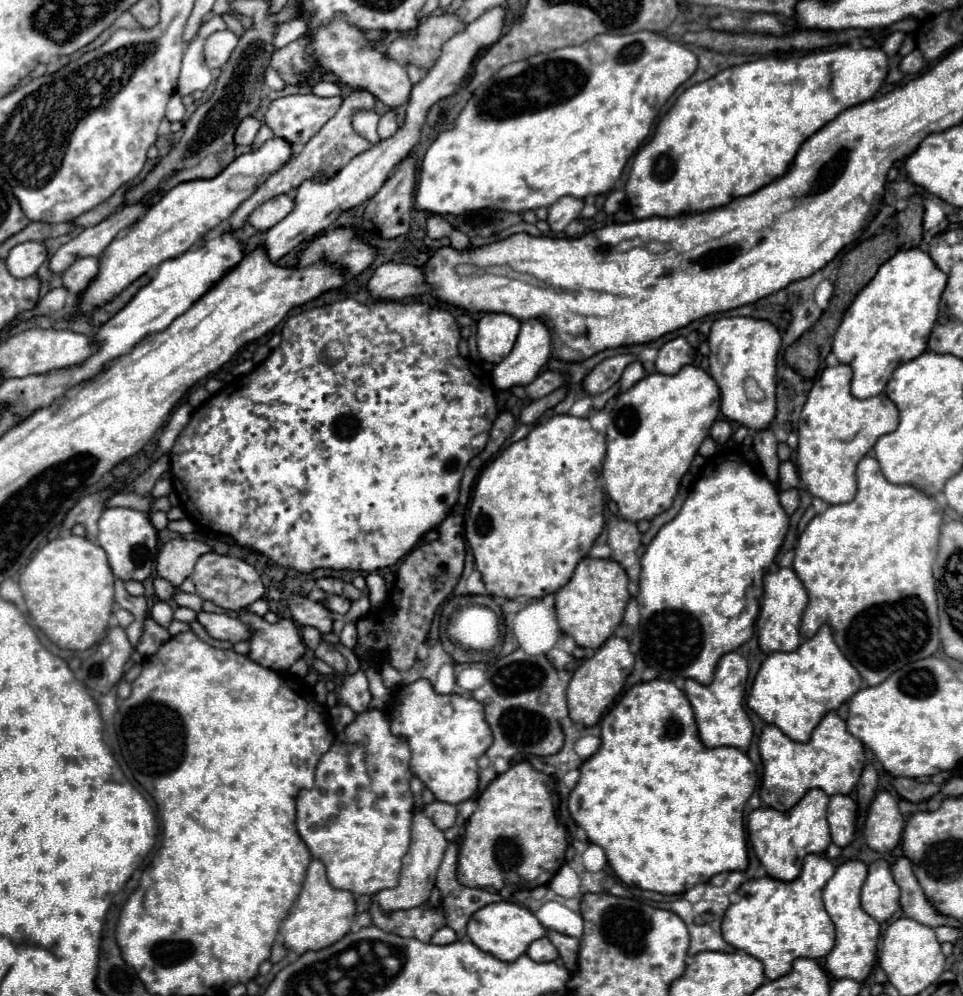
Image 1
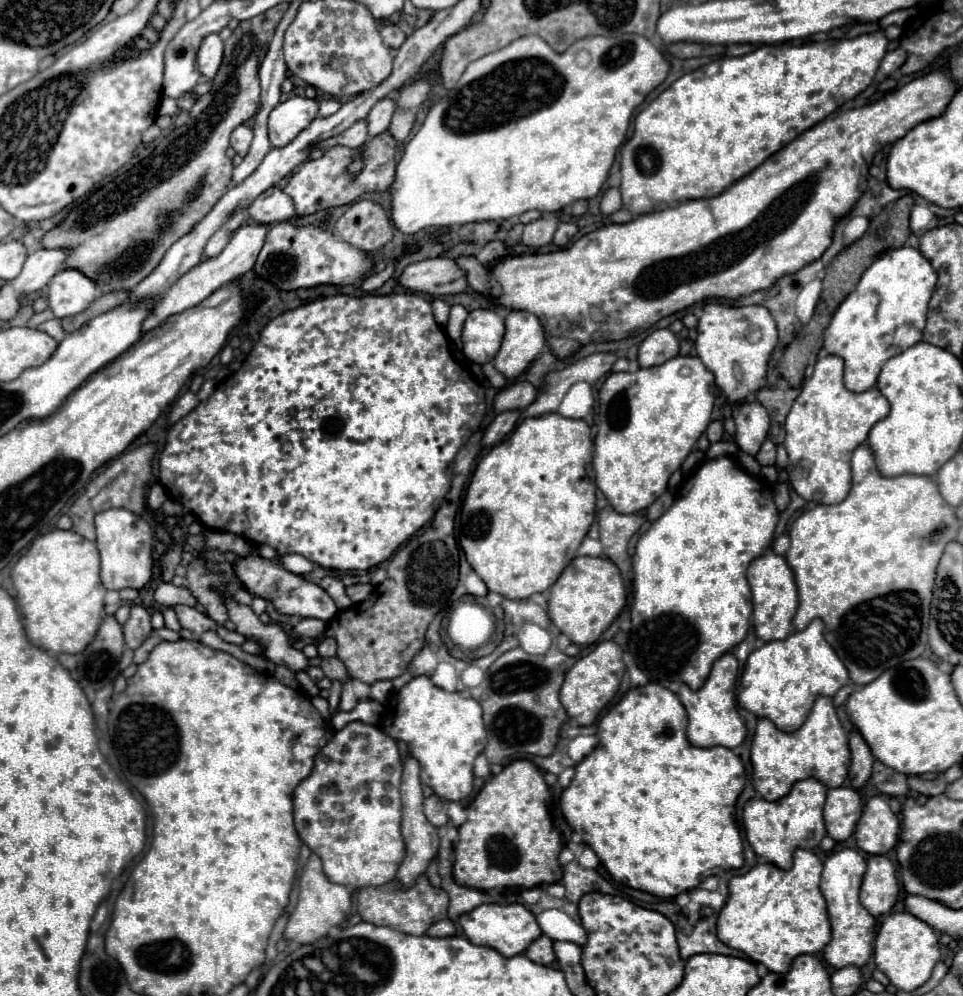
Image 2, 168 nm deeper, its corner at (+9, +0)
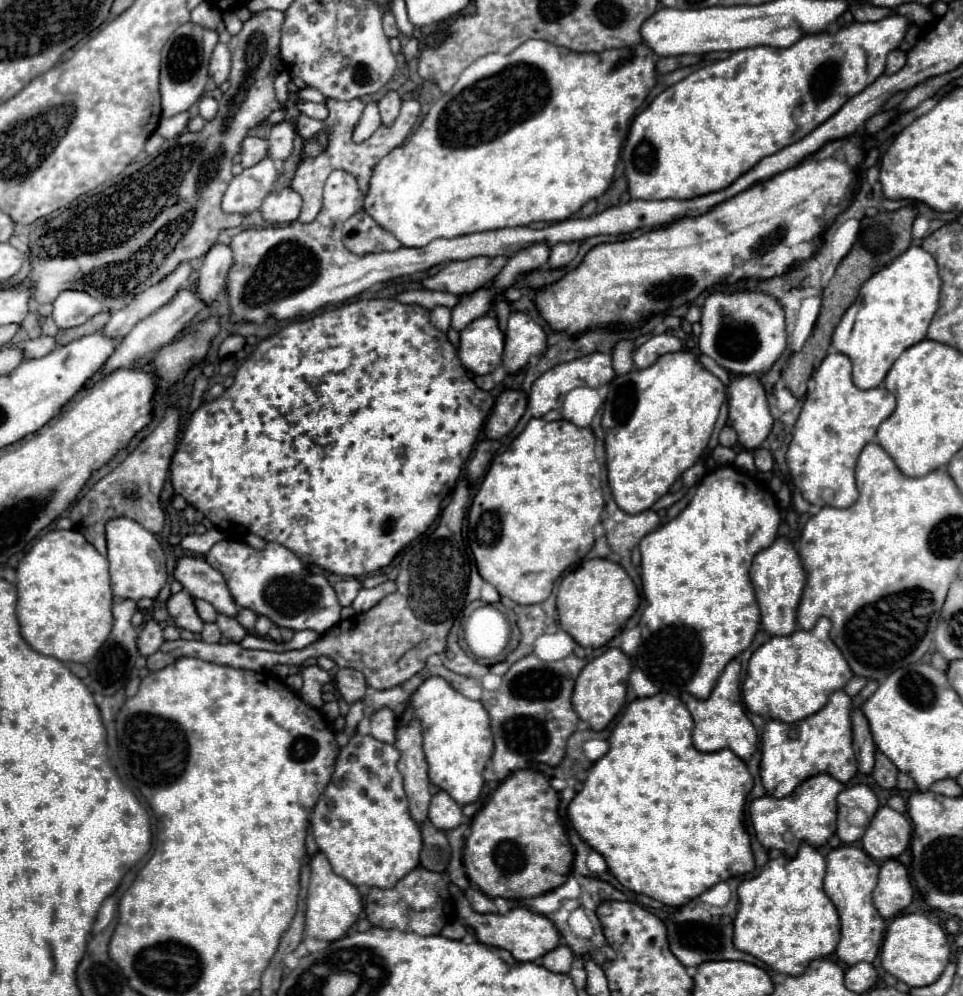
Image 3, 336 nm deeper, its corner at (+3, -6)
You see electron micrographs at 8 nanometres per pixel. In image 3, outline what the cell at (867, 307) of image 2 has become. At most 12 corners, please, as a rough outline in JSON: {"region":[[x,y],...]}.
{"region":[[910,246],[860,288],[832,334],[852,382],[878,388],[926,338],[936,260]]}

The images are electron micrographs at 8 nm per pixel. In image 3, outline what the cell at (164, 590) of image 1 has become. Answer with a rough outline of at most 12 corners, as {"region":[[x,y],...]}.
{"region":[[194,598],[198,616],[204,622],[216,620],[216,610],[206,600]]}

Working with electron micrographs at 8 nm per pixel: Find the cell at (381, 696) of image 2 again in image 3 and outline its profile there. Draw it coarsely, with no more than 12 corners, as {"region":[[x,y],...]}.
{"region":[[380,708],[372,716],[370,734],[396,742],[396,714]]}

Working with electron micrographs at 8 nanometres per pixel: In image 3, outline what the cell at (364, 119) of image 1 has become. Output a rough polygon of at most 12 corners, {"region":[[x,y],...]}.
{"region":[[296,102],[298,108],[316,120],[328,118],[328,106]]}

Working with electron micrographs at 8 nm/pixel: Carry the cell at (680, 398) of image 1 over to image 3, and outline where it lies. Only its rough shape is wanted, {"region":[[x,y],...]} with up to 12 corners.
{"region":[[692,352],[610,382],[614,502],[650,510],[708,446],[724,384]]}

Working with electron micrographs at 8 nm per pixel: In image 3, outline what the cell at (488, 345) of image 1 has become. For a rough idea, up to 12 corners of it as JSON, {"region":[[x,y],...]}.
{"region":[[494,316],[460,332],[460,362],[490,374],[502,360],[504,334]]}

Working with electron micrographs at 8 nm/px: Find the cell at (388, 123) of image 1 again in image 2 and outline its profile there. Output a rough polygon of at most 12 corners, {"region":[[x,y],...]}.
{"region":[[382,98],[368,114],[368,132],[388,130],[396,102]]}

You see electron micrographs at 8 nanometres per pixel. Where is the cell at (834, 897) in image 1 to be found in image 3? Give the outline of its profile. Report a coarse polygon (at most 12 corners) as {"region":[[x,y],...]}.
{"region":[[856,846],[828,854],[846,966],[878,956],[886,922],[872,904],[878,864]]}

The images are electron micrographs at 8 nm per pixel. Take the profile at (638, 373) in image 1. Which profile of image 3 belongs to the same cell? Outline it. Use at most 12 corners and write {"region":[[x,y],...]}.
{"region":[[622,340],[612,350],[614,372],[628,374],[634,368],[630,340]]}

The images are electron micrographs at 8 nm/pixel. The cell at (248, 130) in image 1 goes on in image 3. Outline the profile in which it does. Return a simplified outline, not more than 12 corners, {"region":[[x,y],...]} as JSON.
{"region":[[256,138],[242,142],[242,166],[254,166],[266,156],[268,142]]}

